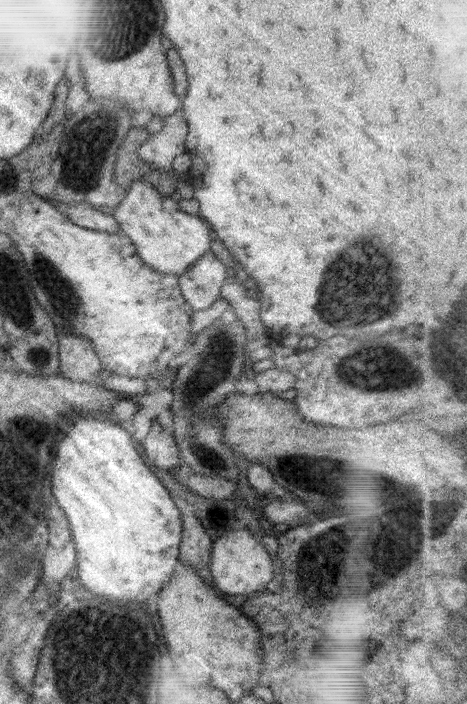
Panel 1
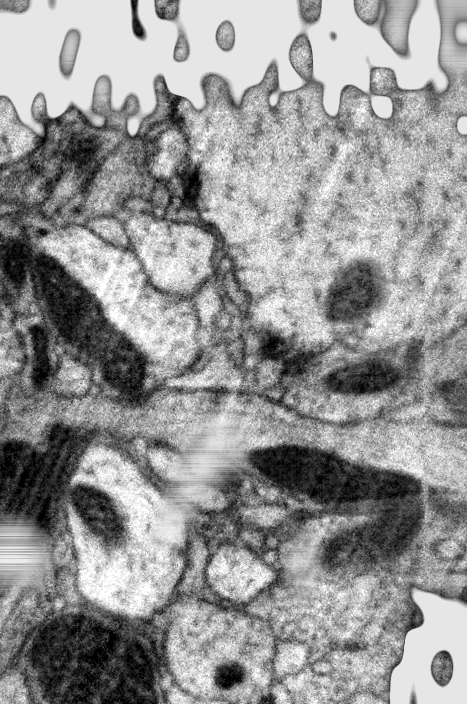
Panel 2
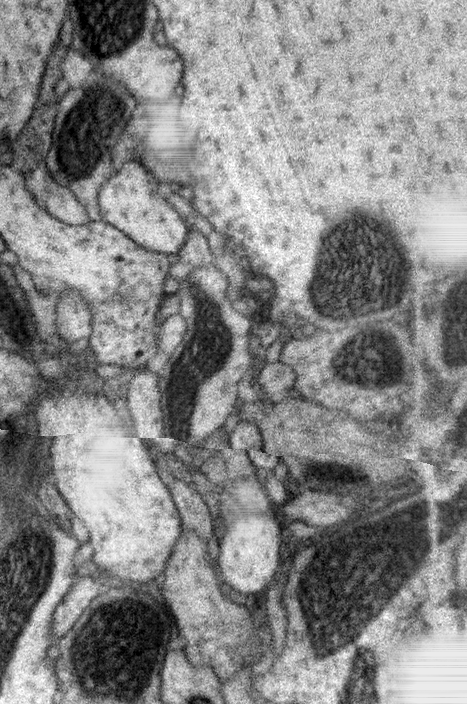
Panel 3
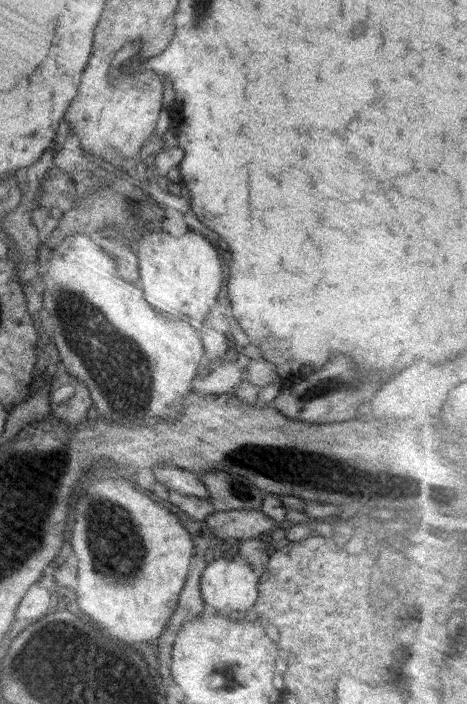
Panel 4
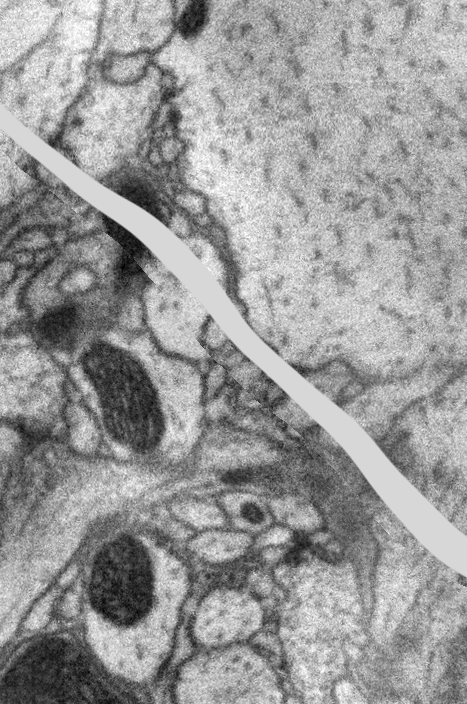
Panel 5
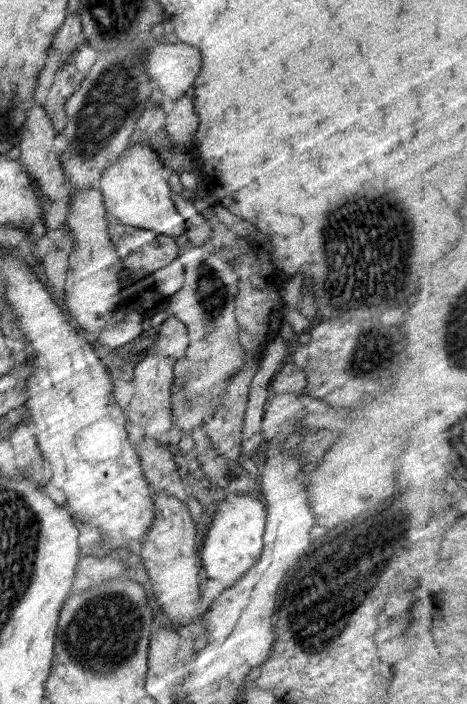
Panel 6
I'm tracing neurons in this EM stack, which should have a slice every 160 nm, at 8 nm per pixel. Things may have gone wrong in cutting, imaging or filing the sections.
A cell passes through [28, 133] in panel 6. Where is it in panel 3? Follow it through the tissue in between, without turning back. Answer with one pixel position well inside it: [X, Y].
[61, 205]

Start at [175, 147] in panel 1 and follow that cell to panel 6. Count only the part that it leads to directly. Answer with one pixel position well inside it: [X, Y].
[181, 124]

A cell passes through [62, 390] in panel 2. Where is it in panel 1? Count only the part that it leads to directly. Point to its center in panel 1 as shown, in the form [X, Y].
[77, 360]

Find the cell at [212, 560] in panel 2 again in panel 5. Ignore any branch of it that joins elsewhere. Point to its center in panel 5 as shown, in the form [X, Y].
[224, 617]

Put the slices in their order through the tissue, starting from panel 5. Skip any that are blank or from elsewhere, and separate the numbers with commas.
5, 4, 2, 1, 3, 6

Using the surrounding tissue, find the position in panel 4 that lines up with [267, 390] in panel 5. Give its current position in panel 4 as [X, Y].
[281, 389]

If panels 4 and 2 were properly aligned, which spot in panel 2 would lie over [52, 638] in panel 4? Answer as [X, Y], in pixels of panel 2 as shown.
[52, 638]

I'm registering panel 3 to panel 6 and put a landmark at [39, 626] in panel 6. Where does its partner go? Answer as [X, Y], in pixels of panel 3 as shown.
[47, 627]

